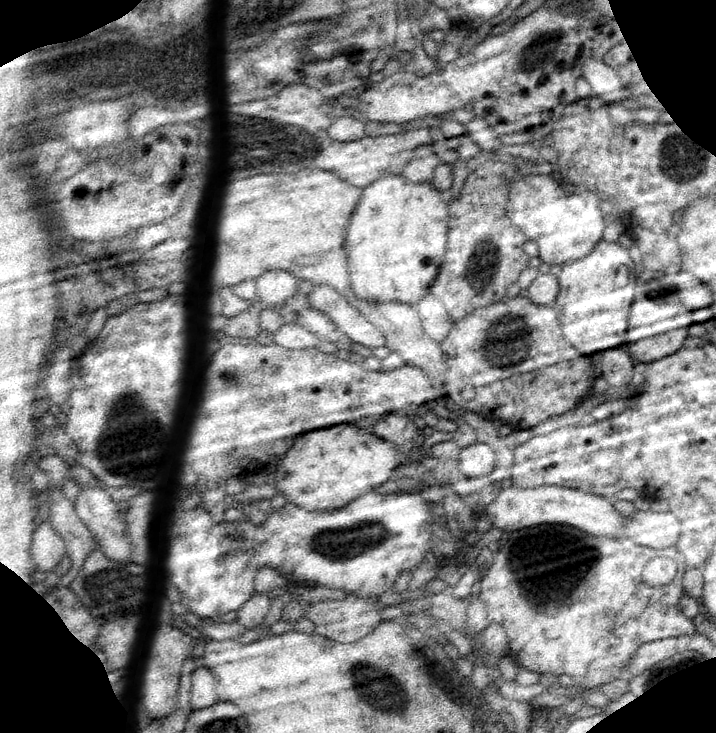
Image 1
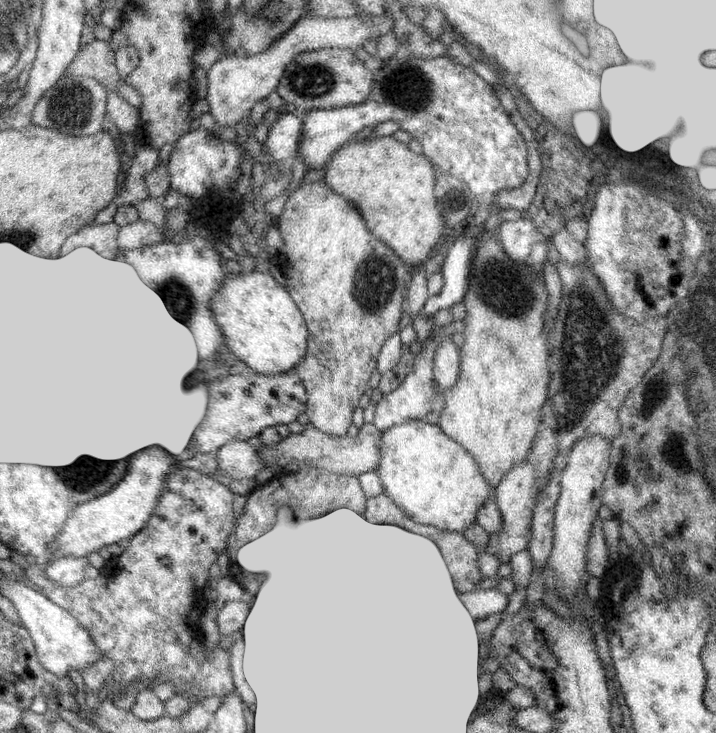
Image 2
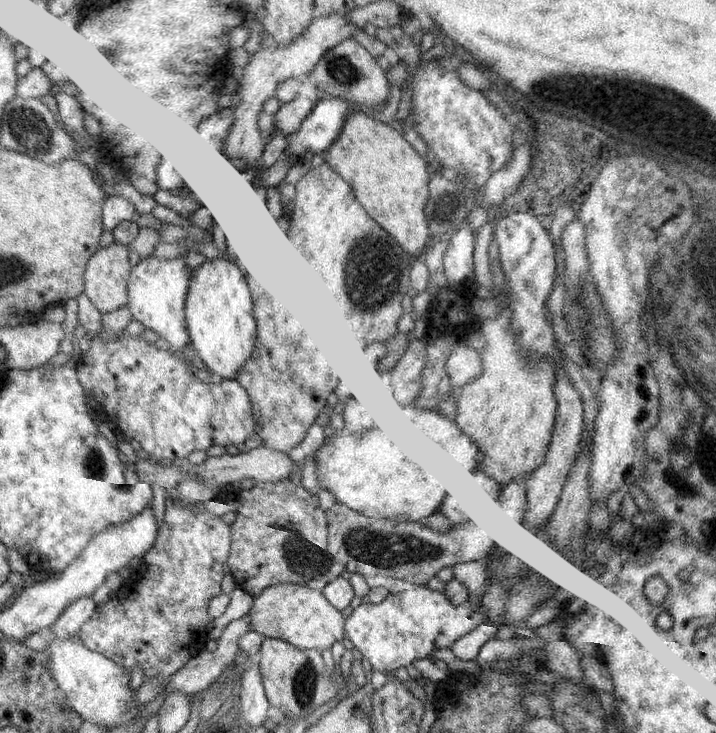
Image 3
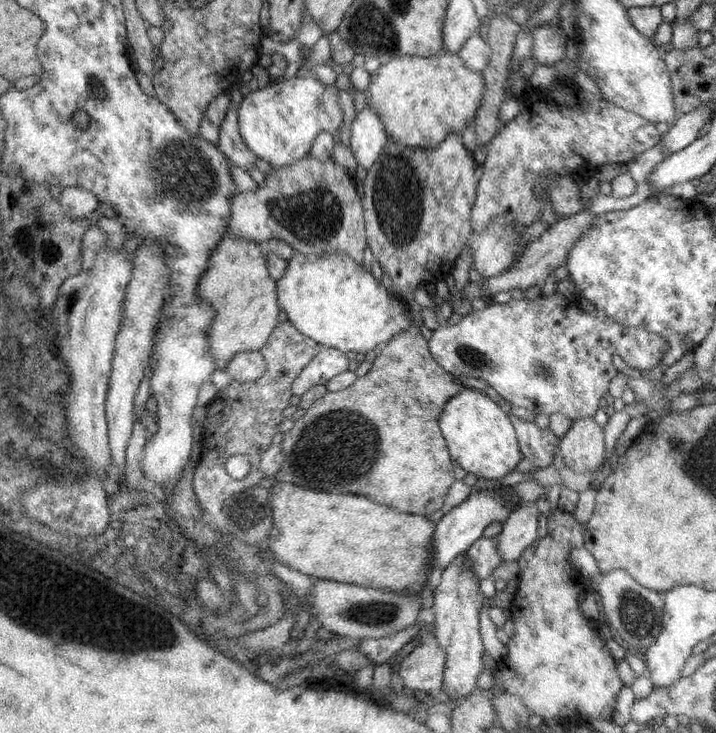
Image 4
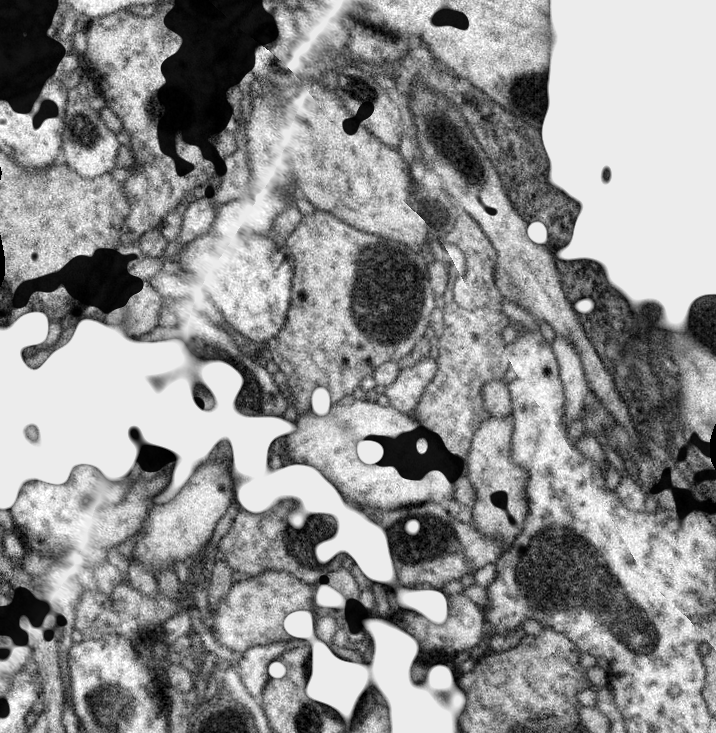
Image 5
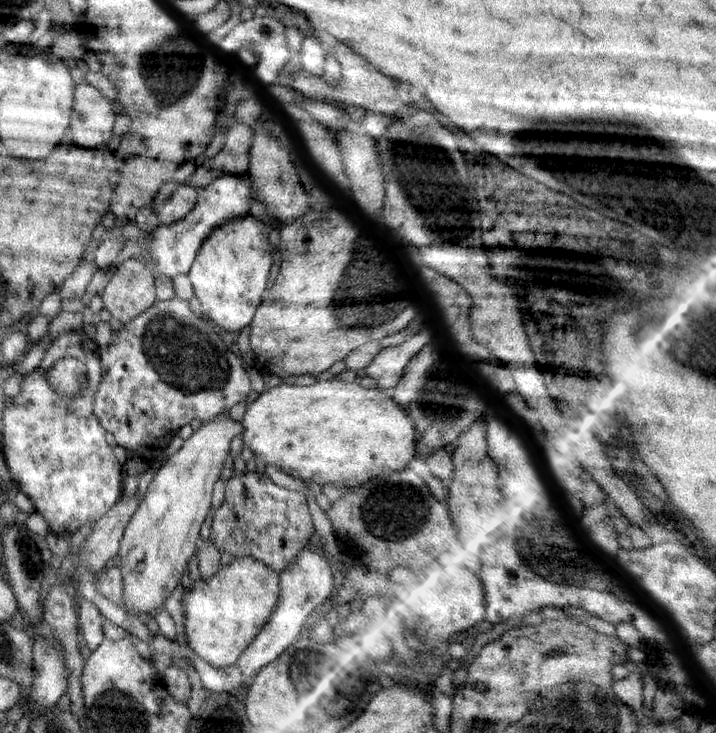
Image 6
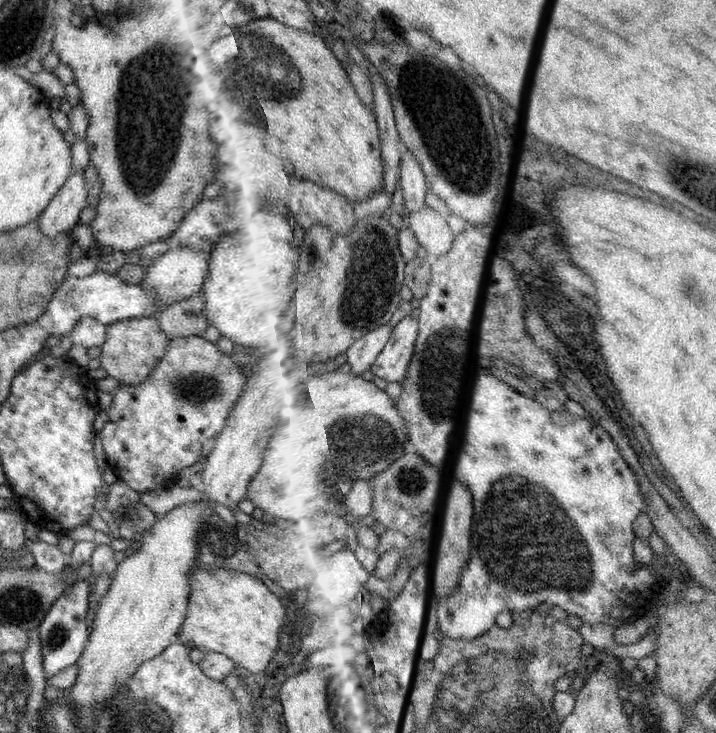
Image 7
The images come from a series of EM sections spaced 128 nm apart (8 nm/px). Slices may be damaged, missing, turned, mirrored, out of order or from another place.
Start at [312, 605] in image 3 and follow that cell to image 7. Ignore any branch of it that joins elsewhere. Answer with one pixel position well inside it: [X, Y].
[237, 614]

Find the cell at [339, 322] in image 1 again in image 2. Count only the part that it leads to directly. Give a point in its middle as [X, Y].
[417, 394]

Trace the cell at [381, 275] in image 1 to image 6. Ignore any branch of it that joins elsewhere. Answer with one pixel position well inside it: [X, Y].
[325, 431]

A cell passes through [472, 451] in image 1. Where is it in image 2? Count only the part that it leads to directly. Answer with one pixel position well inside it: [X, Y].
[240, 462]

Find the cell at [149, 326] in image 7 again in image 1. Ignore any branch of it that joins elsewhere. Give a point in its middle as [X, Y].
[348, 619]

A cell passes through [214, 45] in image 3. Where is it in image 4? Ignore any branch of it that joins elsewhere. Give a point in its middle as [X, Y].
[560, 663]

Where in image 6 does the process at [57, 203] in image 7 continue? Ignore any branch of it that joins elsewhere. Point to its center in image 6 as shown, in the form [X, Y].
[93, 123]

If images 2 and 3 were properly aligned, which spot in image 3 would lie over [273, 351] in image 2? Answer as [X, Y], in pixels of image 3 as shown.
[230, 358]

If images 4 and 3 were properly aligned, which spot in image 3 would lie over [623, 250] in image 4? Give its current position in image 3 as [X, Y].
[99, 503]

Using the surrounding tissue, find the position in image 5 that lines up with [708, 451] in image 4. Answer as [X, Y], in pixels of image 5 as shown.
[1, 297]

